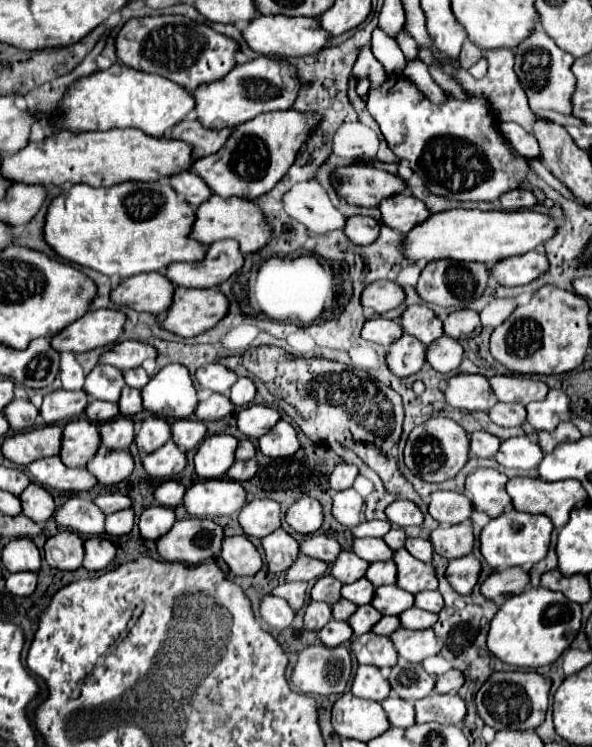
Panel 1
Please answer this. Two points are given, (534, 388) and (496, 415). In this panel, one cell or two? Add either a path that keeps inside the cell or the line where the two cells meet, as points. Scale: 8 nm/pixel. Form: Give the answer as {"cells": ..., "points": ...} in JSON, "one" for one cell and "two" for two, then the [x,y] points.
{"cells":"two","points":[[499,402],[504,402],[507,404],[518,402],[519,404],[525,406]]}

